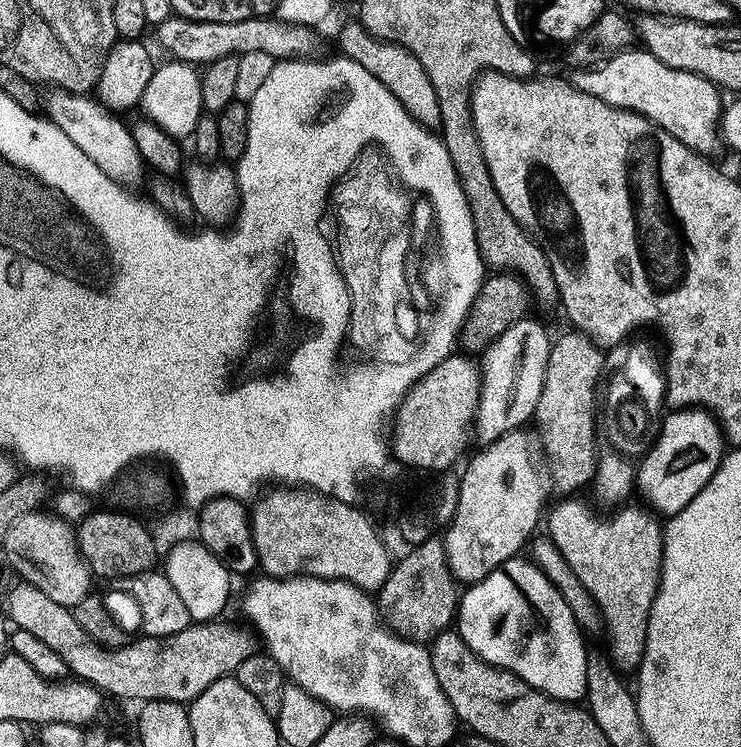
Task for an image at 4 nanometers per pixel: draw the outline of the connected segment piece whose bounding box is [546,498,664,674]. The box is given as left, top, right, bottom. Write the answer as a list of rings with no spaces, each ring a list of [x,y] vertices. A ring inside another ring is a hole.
[[[564,498],[559,501],[561,504],[551,505],[546,516],[546,524],[548,520],[546,535],[554,542],[554,546],[558,546],[562,558],[570,562],[570,570],[578,574],[578,582],[586,586],[586,590],[599,606],[603,631],[605,633],[608,631],[606,652],[612,664],[621,673],[632,674],[639,669],[644,657],[650,610],[654,606],[656,591],[660,589],[660,571],[664,557],[664,530],[657,513],[639,503],[617,507],[613,511],[616,512],[613,516],[599,516],[586,501],[576,499],[580,498]]]

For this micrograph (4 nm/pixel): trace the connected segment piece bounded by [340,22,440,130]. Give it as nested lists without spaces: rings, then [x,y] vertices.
[[[352,22],[341,30],[340,48],[344,51],[341,52],[343,59],[358,62],[362,70],[370,70],[370,74],[374,74],[374,78],[378,78],[378,82],[382,82],[382,86],[386,86],[386,90],[390,90],[390,94],[394,94],[394,98],[402,102],[404,109],[423,128],[439,129],[440,111],[438,110],[438,94],[434,94],[434,82],[430,82],[430,74],[426,74],[422,62],[418,62],[418,58],[414,58],[410,50],[391,44],[389,40],[379,40],[358,22]]]

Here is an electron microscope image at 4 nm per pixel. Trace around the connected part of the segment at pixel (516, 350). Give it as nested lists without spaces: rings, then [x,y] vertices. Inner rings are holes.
[[[526,316],[484,350],[480,358],[480,403],[474,423],[474,434],[479,443],[485,445],[496,441],[502,434],[521,428],[533,419],[545,381],[551,341],[551,334],[540,323],[532,316]]]

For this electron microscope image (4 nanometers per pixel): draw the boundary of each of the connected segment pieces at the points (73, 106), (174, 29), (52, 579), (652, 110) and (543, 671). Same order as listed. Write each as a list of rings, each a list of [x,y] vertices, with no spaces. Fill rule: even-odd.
[[[49,89],[43,97],[42,106],[47,116],[56,126],[91,161],[95,162],[107,177],[117,184],[136,188],[142,180],[145,181],[146,165],[134,142],[133,134],[129,125],[124,124],[115,113],[107,110],[97,99],[85,93],[62,91],[60,89]]]
[[[171,16],[155,25],[157,42],[169,53],[169,57],[195,66],[207,66],[219,57],[241,55],[260,51],[270,54],[276,62],[281,60],[307,59],[315,52],[318,42],[309,25],[286,23],[279,18],[256,17],[242,22],[204,22]],[[273,19],[273,20],[272,20]],[[202,62],[202,63],[200,63]]]
[[[37,510],[18,518],[6,533],[2,551],[21,581],[33,584],[51,601],[75,609],[76,604],[93,591],[94,577],[78,550],[73,525],[51,511],[44,511]],[[76,564],[80,564],[80,576],[72,576],[72,572],[76,572]]]
[[[629,50],[610,58],[601,68],[575,73],[578,90],[594,94],[615,108],[640,112],[647,120],[666,130],[678,142],[701,154],[712,154],[718,147],[718,125],[722,111],[721,89],[698,74],[668,68],[643,50]]]
[[[513,558],[487,576],[485,580],[471,585],[468,593],[461,595],[456,609],[454,621],[455,631],[470,646],[470,650],[478,658],[495,668],[504,668],[513,672],[522,682],[538,689],[555,700],[580,702],[585,699],[587,690],[587,654],[584,646],[585,633],[576,625],[574,614],[570,614],[570,606],[566,606],[566,598],[553,586],[550,578],[542,574],[537,564],[528,558]]]

